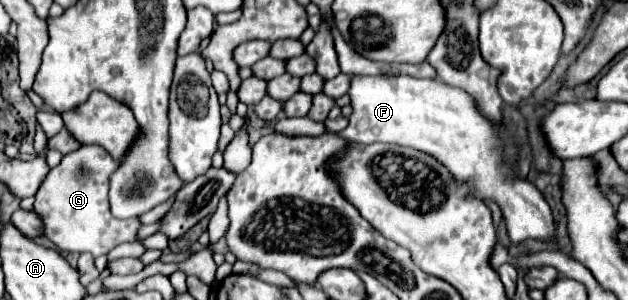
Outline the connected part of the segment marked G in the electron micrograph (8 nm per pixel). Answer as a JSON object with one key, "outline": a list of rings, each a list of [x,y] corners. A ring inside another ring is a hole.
{"outline":[[[80,146],[76,152],[66,154],[62,162],[46,176],[34,200],[34,212],[42,220],[44,236],[60,250],[90,252],[94,258],[98,258],[122,242],[136,240],[136,232],[140,228],[138,218],[116,220],[110,214],[108,178],[116,166],[120,166],[120,162],[112,160],[104,148]]]}

